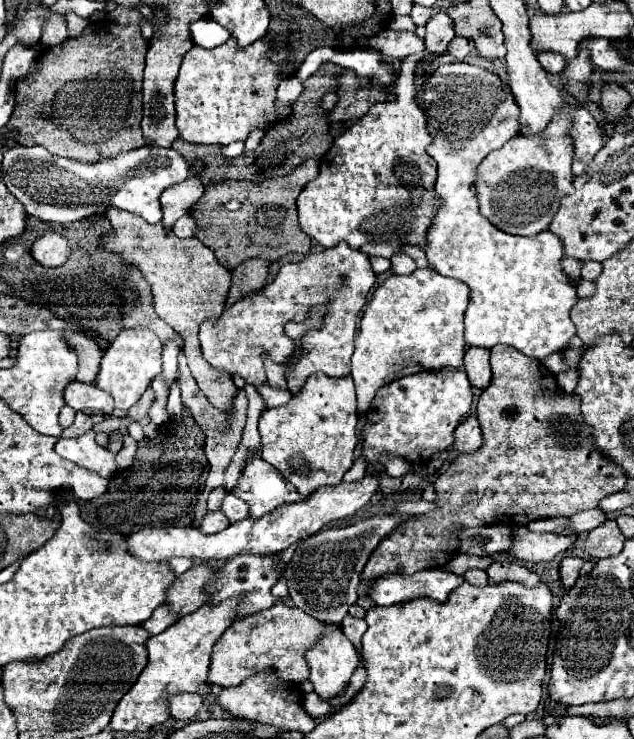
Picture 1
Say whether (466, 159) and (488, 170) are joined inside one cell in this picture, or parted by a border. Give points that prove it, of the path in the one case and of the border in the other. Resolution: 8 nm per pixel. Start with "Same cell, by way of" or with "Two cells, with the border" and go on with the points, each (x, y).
Two cells, with the border (520, 134), (511, 137), (500, 149), (491, 151), (476, 168), (476, 179), (473, 189), (476, 190), (479, 211), (483, 217), (486, 217), (495, 225)

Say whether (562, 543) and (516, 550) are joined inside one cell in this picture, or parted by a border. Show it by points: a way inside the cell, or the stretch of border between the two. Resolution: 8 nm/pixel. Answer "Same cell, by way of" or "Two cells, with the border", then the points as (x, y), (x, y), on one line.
Same cell, by way of (539, 547)

